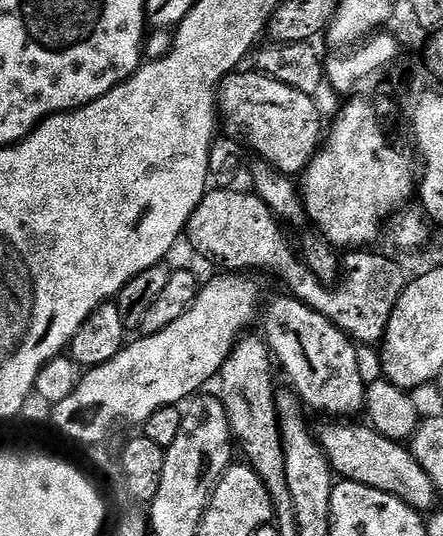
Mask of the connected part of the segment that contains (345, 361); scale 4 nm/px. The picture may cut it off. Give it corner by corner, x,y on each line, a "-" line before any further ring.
290,294
282,295
268,304
266,301
261,312
261,336
267,341
278,367
279,364
283,367
294,394
316,414
322,414
326,408
333,408
333,418
339,418
339,410
335,408
352,408
356,414
362,413
365,379
359,369
360,349
356,341
346,336
332,320
317,314
317,310
305,306

